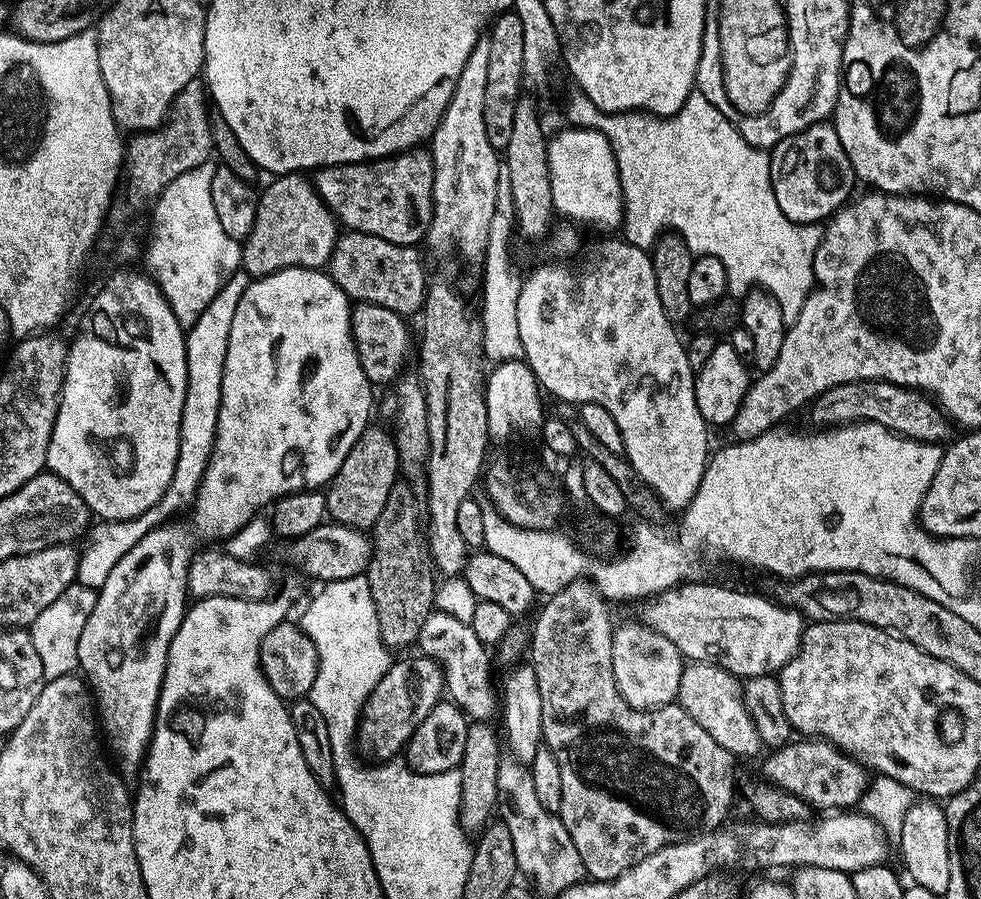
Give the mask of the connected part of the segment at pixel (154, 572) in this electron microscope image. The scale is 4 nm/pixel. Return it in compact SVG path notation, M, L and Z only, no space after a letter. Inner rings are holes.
M287 268L269 276L253 279L242 294L241 301L238 302L238 308L234 312L230 327L229 346L226 350L224 373L222 374L221 404L216 419L216 441L212 447L212 454L208 457L206 470L201 476L200 483L194 493L194 499L191 501L190 511L187 513L187 515L189 514L188 520L172 518L149 530L136 546L118 559L117 565L110 570L109 577L104 580L104 584L98 589L94 610L90 614L90 618L86 618L86 626L82 629L82 638L78 638L79 671L94 697L94 704L98 709L98 724L102 729L103 739L106 741L110 752L110 747L112 747L113 753L111 752L111 755L114 760L114 755L116 755L117 761L115 760L115 763L125 777L132 776L135 772L137 775L141 771L145 756L148 754L148 744L152 741L152 728L156 725L156 707L166 674L166 658L170 650L170 642L182 622L186 605L190 600L188 595L188 567L192 564L193 556L196 555L201 546L223 541L225 538L233 536L239 528L245 528L259 513L256 512L259 508L265 507L264 509L267 509L286 494L320 490L331 484L335 480L342 462L346 462L346 454L350 454L350 446L354 446L354 442L358 442L358 434L362 434L362 430L369 427L368 415L372 412L372 392L374 392L374 388L373 385L368 383L366 374L362 370L362 362L358 362L358 350L354 346L354 338L350 330L351 317L352 310L348 295L333 282L327 271L315 268Z

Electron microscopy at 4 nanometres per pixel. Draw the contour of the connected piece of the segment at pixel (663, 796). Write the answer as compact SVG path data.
M575 580L562 590L551 593L547 597L544 609L537 611L536 625L530 628L530 663L534 674L538 678L538 694L542 694L542 734L543 743L553 752L557 759L558 768L562 776L562 804L558 813L560 821L566 826L570 838L574 838L574 846L578 846L578 854L582 854L584 871L592 880L617 880L623 872L642 862L650 854L662 850L671 844L683 840L693 839L701 834L711 834L721 827L720 824L728 816L732 808L732 799L736 796L736 764L737 761L679 703L673 702L664 708L645 710L632 708L622 698L618 686L614 682L614 666L612 665L612 633L614 623L608 617L609 601L605 600L601 592L591 580Z

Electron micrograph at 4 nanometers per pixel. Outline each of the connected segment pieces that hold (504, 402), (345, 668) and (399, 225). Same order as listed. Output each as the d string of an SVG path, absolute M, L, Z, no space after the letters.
M523 359L503 360L502 363L495 365L491 369L493 372L487 373L486 379L483 381L484 401L486 402L486 422L488 423L489 441L504 444L507 440L516 440L519 436L533 436L539 433L546 419L544 413L544 404L540 401L542 397L542 389L536 376L532 373L531 368Z
M367 575L342 578L342 582L324 584L321 589L305 606L304 613L298 617L298 623L318 650L320 665L310 699L314 706L318 706L318 710L322 710L322 718L326 718L326 726L330 730L330 746L337 764L340 760L354 756L360 709L367 702L374 686L378 686L386 674L390 650L382 642Z
M427 147L410 148L398 156L381 160L363 160L357 164L328 164L315 173L314 183L324 205L347 231L374 234L386 242L416 246L427 237L432 221L432 186L434 170L432 153Z

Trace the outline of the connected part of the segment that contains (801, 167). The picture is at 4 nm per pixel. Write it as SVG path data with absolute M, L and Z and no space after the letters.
M818 123L798 134L782 138L782 142L771 149L770 155L772 161L768 170L772 173L772 189L778 202L778 210L782 210L782 214L786 214L786 218L790 218L790 222L795 224L819 225L827 221L848 203L853 195L852 187L857 187L856 171L850 166L850 158L846 158L846 150L842 150L842 142L831 123Z

